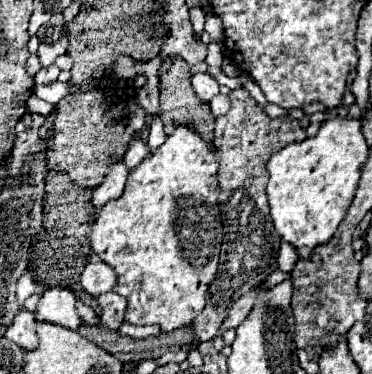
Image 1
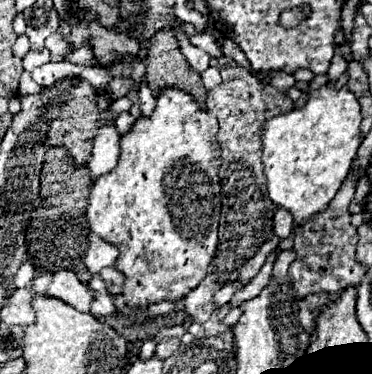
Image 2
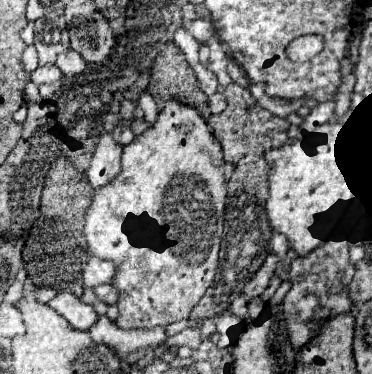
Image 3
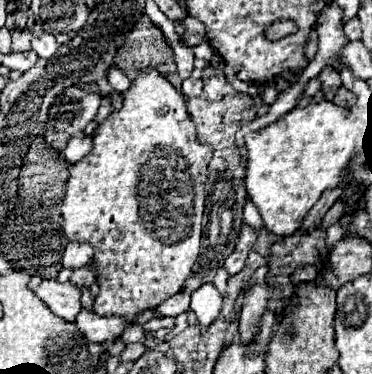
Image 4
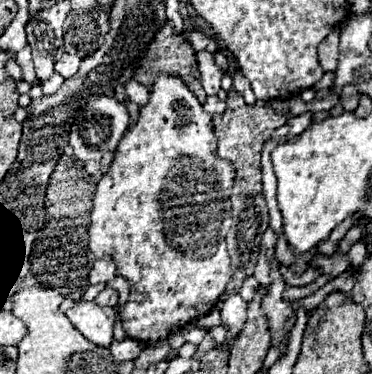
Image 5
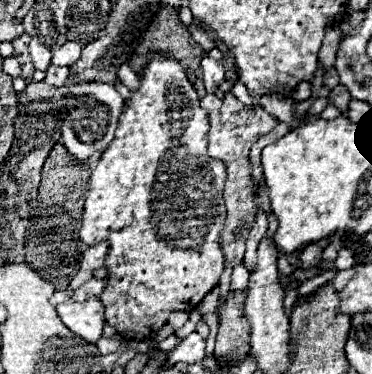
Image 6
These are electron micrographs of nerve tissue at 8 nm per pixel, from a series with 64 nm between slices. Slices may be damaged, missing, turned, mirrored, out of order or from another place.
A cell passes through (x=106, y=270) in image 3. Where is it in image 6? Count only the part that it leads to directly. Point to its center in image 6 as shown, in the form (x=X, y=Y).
(x=94, y=258)

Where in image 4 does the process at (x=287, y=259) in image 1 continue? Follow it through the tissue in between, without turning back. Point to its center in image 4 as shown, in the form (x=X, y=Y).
(x=251, y=215)

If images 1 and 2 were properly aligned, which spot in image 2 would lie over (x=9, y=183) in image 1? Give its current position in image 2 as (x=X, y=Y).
(x=6, y=168)

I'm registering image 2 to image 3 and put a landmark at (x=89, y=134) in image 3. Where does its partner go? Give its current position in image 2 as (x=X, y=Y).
(x=83, y=115)

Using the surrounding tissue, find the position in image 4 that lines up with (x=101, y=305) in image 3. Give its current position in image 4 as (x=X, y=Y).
(x=82, y=291)

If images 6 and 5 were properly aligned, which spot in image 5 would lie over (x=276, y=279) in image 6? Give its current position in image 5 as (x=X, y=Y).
(x=286, y=278)

